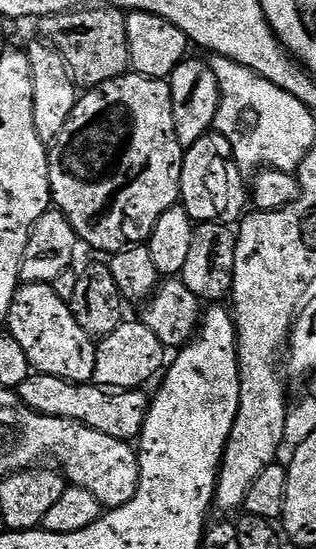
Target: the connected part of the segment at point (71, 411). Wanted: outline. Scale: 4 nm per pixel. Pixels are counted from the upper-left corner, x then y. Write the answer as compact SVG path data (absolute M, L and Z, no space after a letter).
M35 371L29 372L18 392L26 407L42 415L77 421L94 431L102 431L102 435L110 435L110 439L129 443L139 438L140 429L144 426L144 414L148 412L150 404L149 398L144 398L145 394L139 389L111 393L95 383L77 383Z

